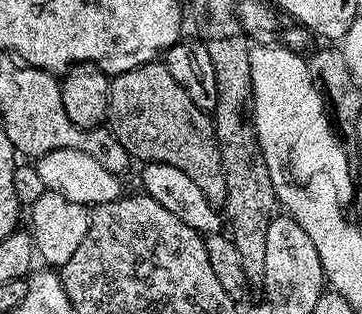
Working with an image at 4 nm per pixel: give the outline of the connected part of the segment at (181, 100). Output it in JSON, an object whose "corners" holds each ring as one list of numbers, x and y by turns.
{"corners":[[162,61,147,62,143,66,133,68,129,72,121,72,111,78,111,109,109,111,109,127,115,133,115,138,132,154,135,158,140,158,140,163,148,162,166,162,175,168,179,168,185,175,189,176,201,188,201,192,205,194,206,200,216,207,222,207,227,200,227,185,225,184,225,172,223,171,223,161,221,160,221,152,219,151,219,141,215,135,215,123,212,115,208,111,197,108,197,104,193,104,193,100,189,100,189,96,185,96,185,88,181,88,181,84,177,84,177,80,173,80,173,76,169,76,169,68]]}

